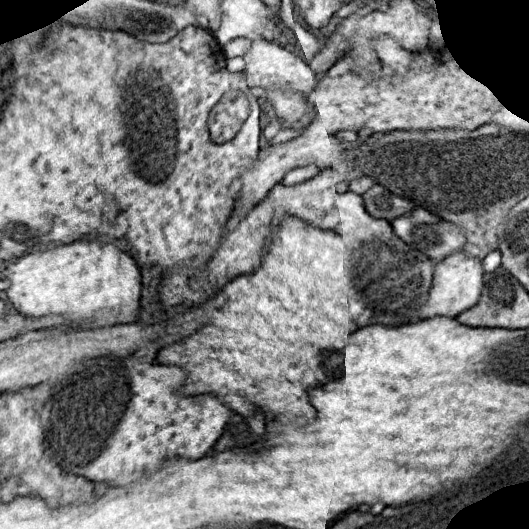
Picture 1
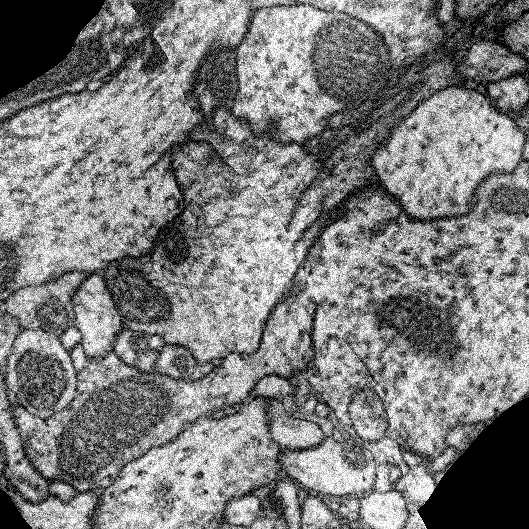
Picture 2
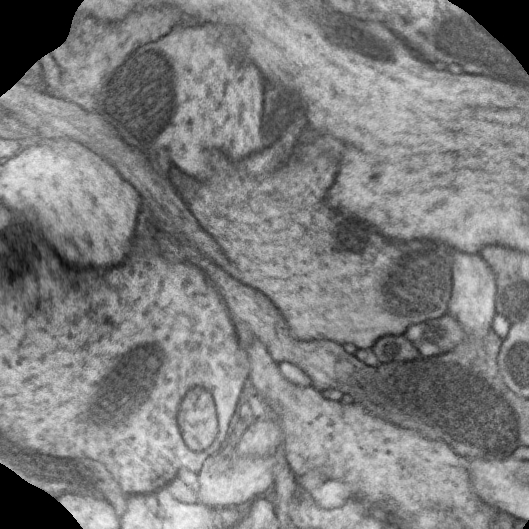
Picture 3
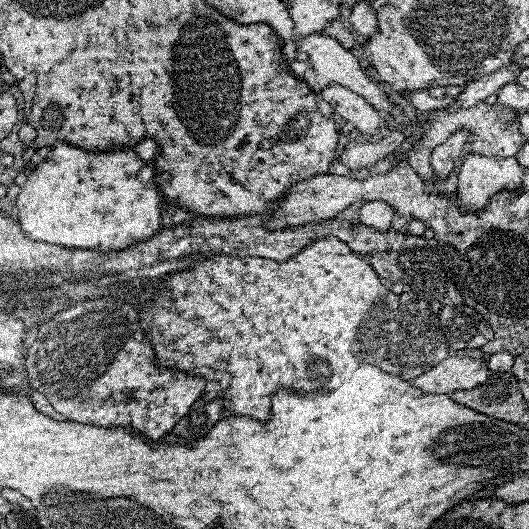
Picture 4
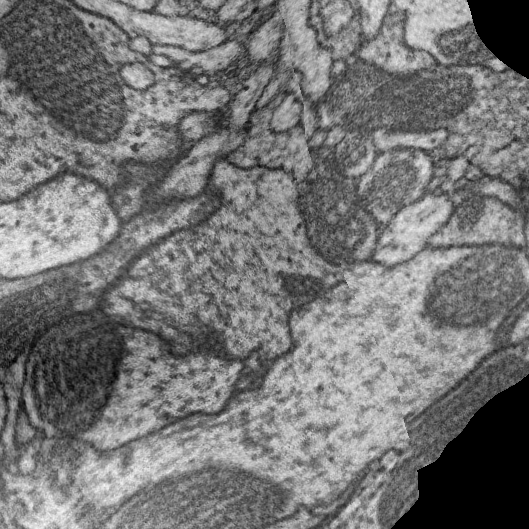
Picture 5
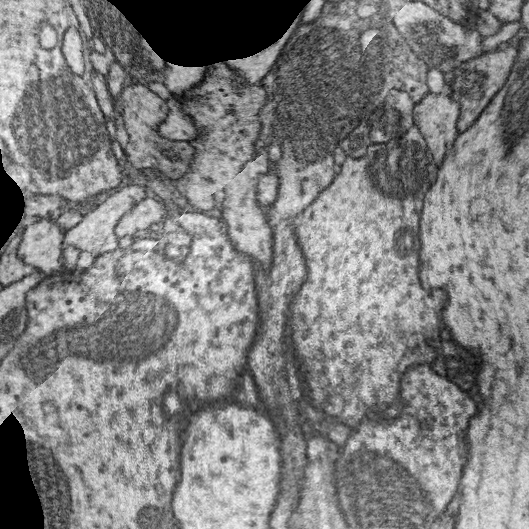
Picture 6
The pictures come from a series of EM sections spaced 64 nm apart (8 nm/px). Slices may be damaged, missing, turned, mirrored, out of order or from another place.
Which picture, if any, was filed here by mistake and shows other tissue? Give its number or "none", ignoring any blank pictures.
none

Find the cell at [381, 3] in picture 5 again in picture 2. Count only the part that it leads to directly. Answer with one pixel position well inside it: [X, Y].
[242, 511]

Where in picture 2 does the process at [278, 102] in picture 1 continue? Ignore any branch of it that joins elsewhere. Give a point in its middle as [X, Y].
[288, 433]

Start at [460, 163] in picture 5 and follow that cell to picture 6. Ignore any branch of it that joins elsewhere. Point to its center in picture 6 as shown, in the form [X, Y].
[436, 80]

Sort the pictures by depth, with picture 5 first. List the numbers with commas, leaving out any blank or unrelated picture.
5, 4, 6, 1, 3, 2

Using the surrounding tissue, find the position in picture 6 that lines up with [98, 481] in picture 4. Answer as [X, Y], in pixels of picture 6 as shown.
[517, 466]

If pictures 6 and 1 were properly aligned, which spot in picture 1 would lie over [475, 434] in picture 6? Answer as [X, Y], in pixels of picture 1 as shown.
[169, 464]

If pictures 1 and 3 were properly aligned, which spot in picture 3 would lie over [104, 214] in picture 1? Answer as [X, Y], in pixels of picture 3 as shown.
[93, 318]

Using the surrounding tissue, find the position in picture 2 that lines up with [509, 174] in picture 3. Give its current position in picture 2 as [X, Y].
[49, 206]

